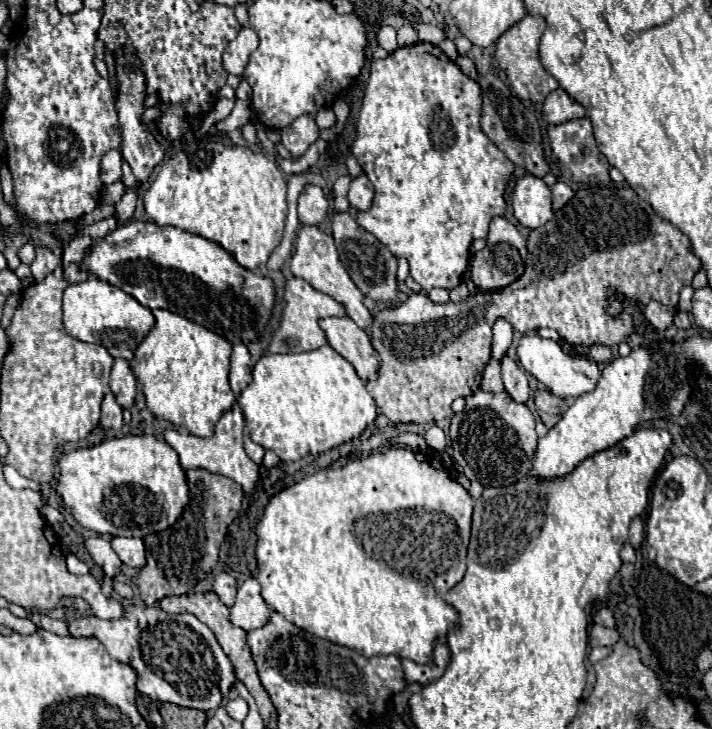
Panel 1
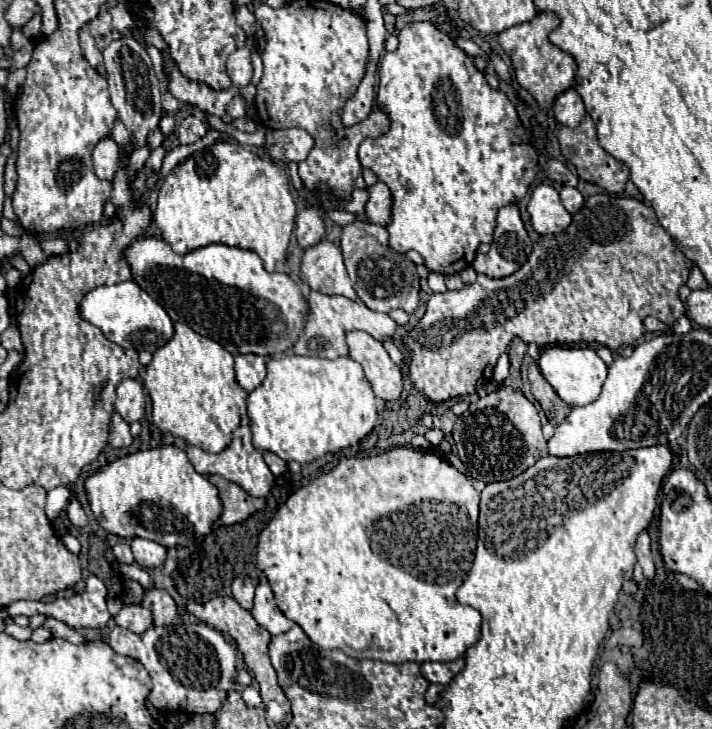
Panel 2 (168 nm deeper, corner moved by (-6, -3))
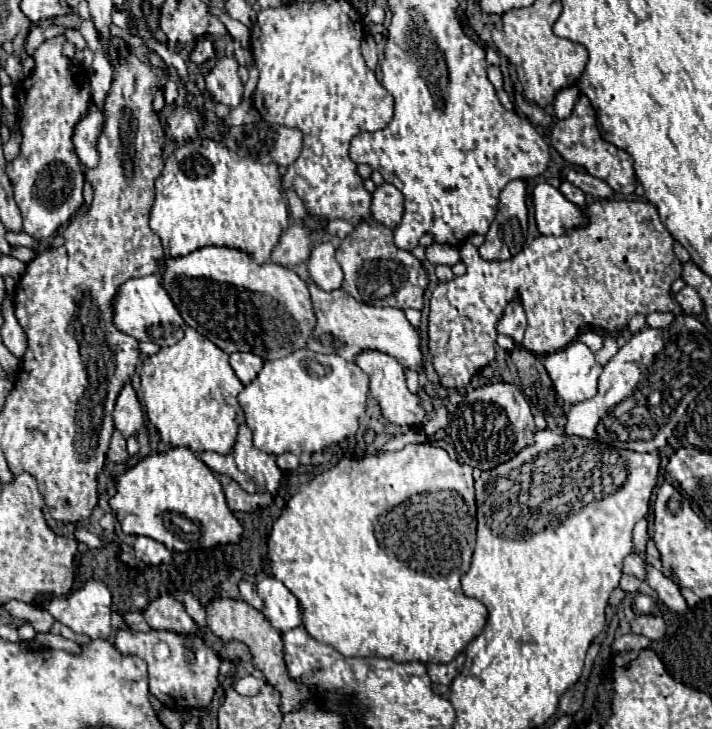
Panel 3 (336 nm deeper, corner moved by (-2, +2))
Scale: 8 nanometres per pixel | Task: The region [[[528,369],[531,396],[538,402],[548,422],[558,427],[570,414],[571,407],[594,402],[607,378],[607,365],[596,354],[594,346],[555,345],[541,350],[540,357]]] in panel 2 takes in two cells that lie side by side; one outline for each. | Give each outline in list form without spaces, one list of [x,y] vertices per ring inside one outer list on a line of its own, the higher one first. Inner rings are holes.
[[[582,345],[545,347],[541,350],[537,363],[544,378],[554,388],[556,394],[560,396],[563,403],[571,407],[594,402],[600,396],[607,378],[607,365],[598,357],[594,346],[587,348]]]
[[[537,361],[532,362],[528,369],[528,380],[530,381],[531,396],[538,402],[548,422],[553,427],[558,427],[570,414],[571,406],[563,403],[554,388],[544,378]]]

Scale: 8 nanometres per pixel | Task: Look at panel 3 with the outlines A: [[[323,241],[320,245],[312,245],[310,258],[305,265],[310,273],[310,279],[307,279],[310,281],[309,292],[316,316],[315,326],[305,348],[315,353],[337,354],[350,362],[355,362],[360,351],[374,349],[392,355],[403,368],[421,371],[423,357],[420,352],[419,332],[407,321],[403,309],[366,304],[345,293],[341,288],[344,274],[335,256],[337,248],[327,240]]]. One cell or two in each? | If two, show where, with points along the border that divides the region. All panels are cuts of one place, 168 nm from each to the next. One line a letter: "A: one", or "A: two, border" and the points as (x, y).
A: two, border (310, 283), (312, 282), (326, 291), (340, 288)

